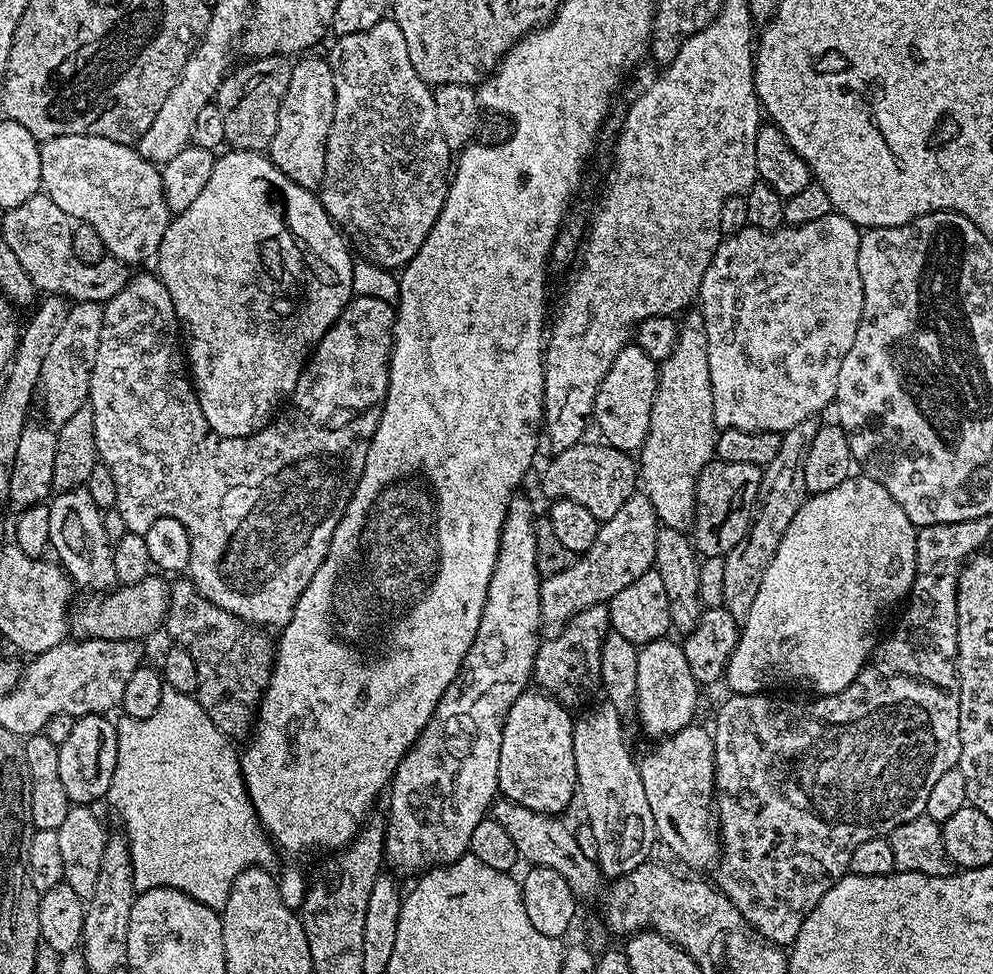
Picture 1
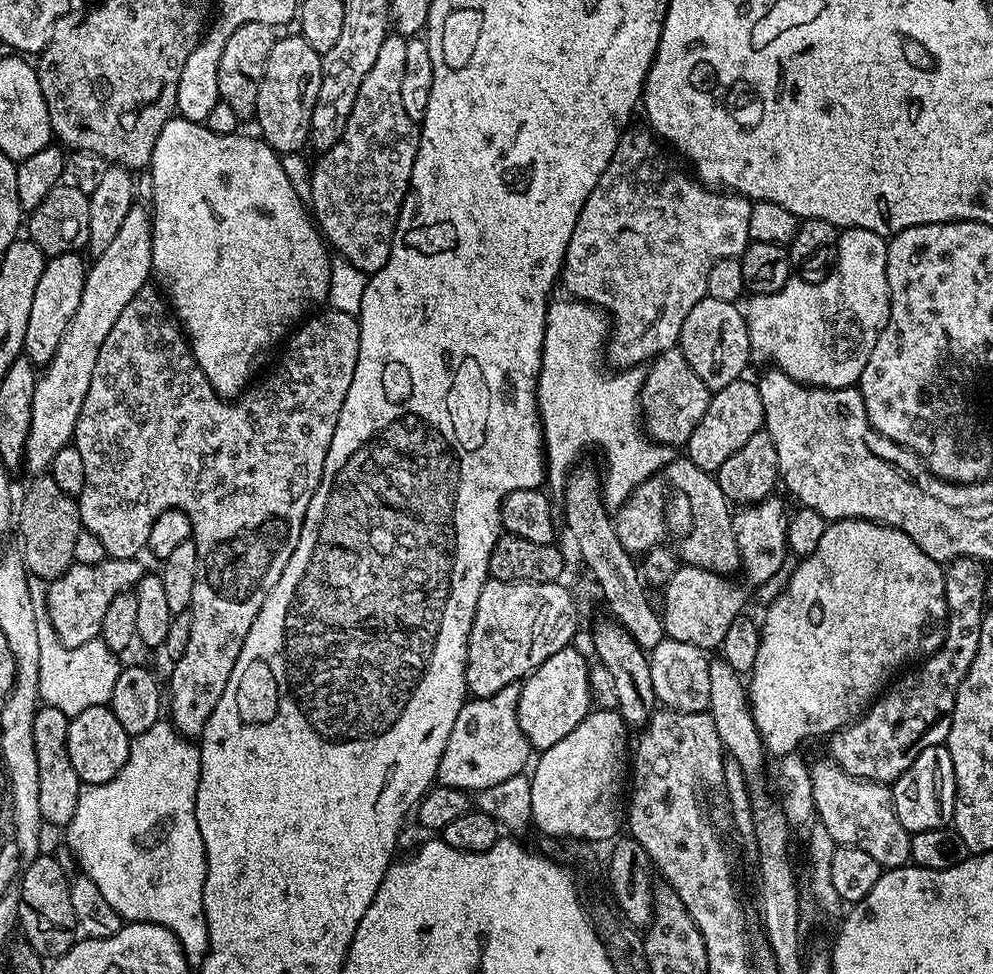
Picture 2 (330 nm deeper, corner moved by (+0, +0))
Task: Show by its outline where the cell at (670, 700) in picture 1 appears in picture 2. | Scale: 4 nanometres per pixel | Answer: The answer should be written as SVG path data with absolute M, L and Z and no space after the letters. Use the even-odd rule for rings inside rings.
M577 467L562 489L564 520L578 546L578 550L594 574L594 578L608 604L610 613L630 634L640 648L651 650L665 639L661 615L652 608L646 586L640 577L635 557L622 546L609 509L604 505L602 478L599 471Z

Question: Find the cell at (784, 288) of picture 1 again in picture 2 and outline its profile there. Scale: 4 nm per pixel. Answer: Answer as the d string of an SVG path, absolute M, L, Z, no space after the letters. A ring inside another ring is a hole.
M846 228L840 233L840 239L834 245L836 252L836 265L832 268L829 276L824 276L821 280L816 280L811 284L808 280L796 280L790 278L782 290L774 294L762 294L761 296L749 295L748 308L743 309L744 321L748 327L748 337L752 347L751 359L761 360L764 366L775 366L779 372L785 372L790 378L794 378L800 384L809 384L812 388L851 388L857 383L866 370L866 362L870 358L870 350L874 350L876 339L879 337L881 328L884 328L890 318L890 306L892 305L890 286L886 278L886 254L888 253L888 240L885 237L874 234L865 228Z

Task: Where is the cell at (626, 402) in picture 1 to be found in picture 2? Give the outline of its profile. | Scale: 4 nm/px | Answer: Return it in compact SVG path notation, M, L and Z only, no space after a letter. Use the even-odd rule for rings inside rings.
M679 347L666 350L647 365L645 382L640 392L640 414L643 429L659 444L687 445L695 427L706 414L710 397L709 388L690 370L690 362L680 353Z

